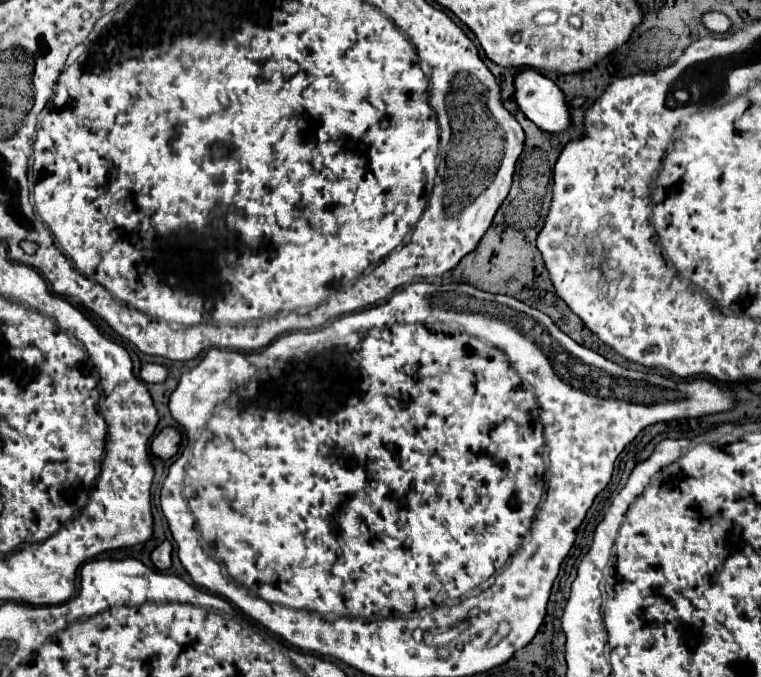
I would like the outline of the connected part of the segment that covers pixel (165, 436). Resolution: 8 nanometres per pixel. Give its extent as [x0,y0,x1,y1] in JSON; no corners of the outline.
[151,427,181,459]

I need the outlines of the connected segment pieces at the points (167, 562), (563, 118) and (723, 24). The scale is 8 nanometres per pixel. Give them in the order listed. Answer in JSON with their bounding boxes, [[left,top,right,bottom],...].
[[151,541,173,571],[515,69,569,133],[703,13,731,33]]

